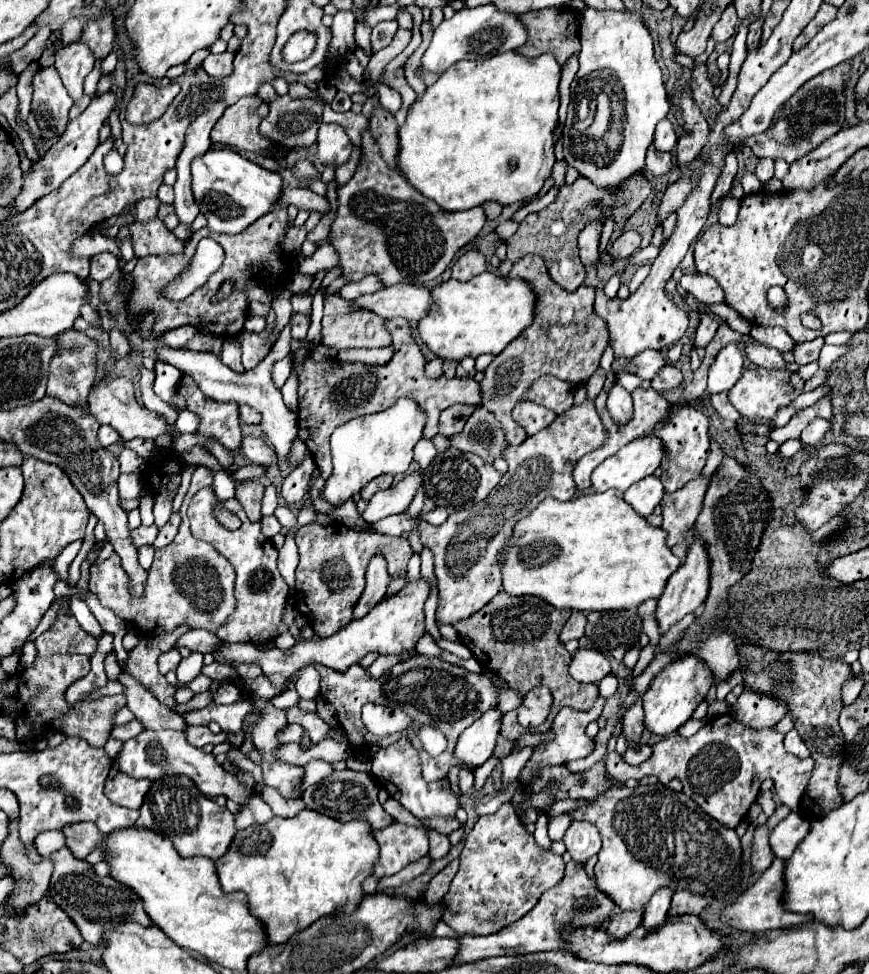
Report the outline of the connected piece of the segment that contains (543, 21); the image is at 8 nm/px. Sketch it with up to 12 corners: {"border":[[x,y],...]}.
{"border":[[570,8],[522,14],[528,44],[560,64],[580,51],[580,16]]}

